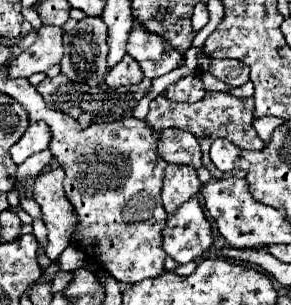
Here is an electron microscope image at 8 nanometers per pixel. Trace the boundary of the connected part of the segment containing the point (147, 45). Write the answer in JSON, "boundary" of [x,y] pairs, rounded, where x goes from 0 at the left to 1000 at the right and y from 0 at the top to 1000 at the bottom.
{"boundary":[[[491,85],[450,92],[443,131],[436,131],[436,177],[478,203],[505,256],[540,256],[601,230],[615,197],[629,190],[629,177],[601,170],[574,144],[574,131],[505,105]]]}

